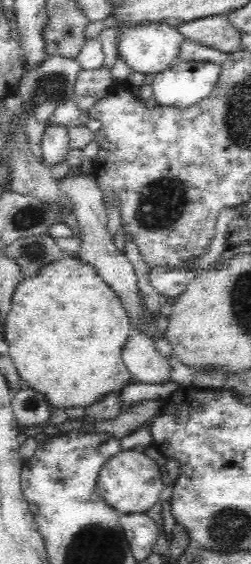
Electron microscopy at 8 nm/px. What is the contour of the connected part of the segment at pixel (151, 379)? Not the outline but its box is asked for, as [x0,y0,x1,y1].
[121,334,169,384]

